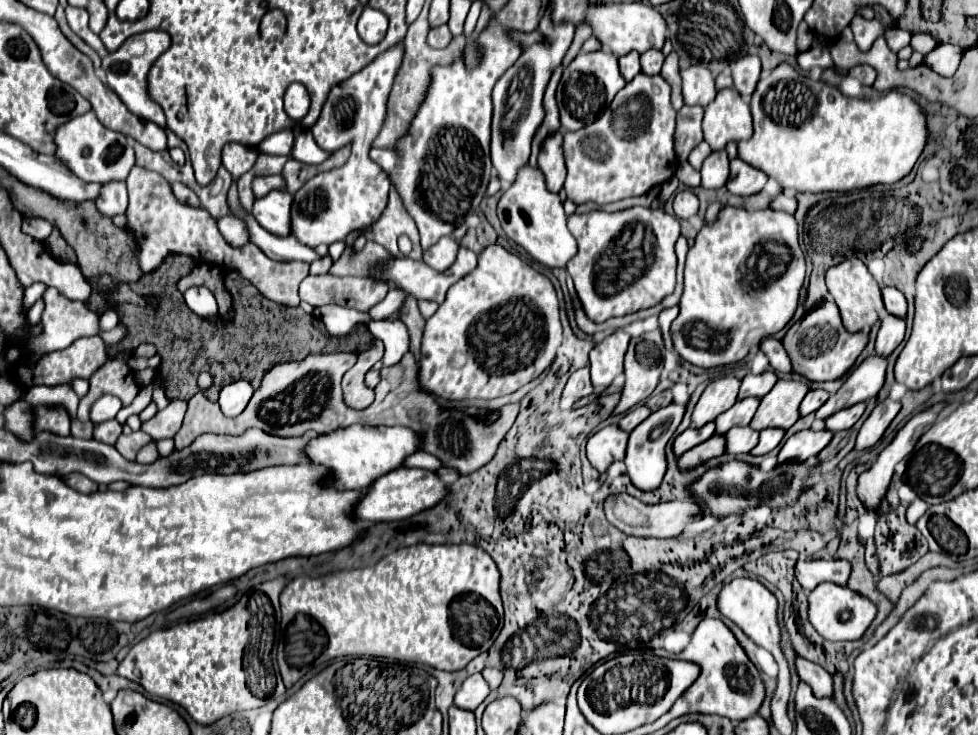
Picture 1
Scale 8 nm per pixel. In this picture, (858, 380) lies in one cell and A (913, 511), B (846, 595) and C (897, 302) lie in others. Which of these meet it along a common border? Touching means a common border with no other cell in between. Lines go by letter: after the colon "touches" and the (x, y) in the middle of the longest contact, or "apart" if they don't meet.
A: apart
B: apart
C: apart

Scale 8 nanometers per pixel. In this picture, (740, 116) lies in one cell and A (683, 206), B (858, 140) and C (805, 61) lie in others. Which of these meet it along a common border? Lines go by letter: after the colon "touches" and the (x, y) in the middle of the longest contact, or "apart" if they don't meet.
A: apart
B: touches (751, 124)
C: apart

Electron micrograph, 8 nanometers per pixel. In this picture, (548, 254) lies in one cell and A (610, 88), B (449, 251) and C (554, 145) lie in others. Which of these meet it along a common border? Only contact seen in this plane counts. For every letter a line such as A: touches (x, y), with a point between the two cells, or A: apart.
A: apart
B: apart
C: touches (545, 183)

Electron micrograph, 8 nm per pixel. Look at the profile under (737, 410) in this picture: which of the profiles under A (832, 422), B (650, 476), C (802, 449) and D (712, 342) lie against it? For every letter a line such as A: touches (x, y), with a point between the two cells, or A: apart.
A: apart
B: apart
C: apart
D: apart

